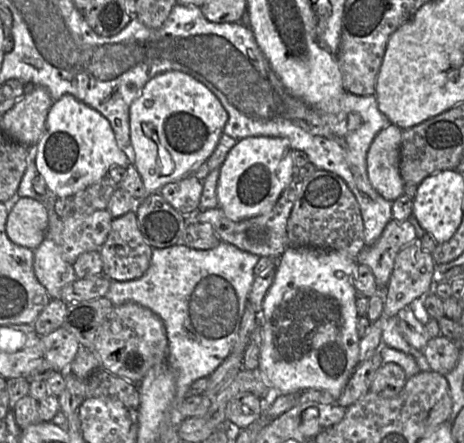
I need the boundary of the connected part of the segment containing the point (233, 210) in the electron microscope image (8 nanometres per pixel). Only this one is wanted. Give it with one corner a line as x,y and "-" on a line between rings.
250,136
238,140
220,167
217,184
219,207
233,221
268,212
296,174
294,149
282,137

